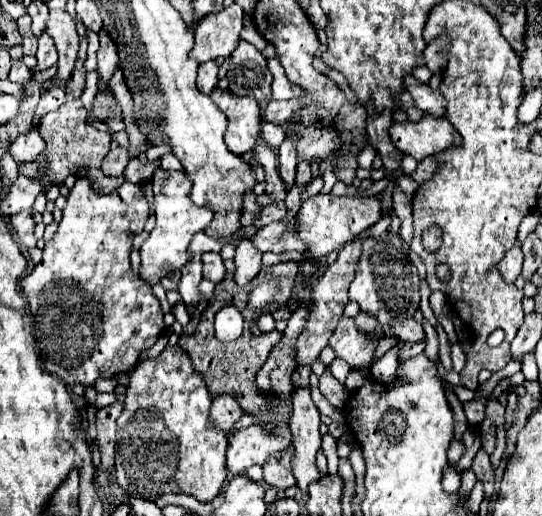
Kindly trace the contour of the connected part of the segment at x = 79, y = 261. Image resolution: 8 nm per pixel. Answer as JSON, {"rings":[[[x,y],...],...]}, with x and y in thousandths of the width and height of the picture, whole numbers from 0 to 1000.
{"rings":[[[146,345],[116,403],[116,426],[105,453],[83,469],[79,504],[65,523],[39,543],[39,570],[46,574],[54,601],[65,616],[65,659],[79,694],[79,709],[90,725],[109,729],[142,767],[153,767],[157,752],[172,752],[183,733],[212,733],[242,717],[256,686],[275,678],[301,643],[301,601],[279,566],[279,550],[253,547],[253,531],[242,519],[238,488],[245,453],[264,450],[275,419],[275,395],[260,364],[242,353],[227,353],[205,376],[179,376],[161,345]]]}

